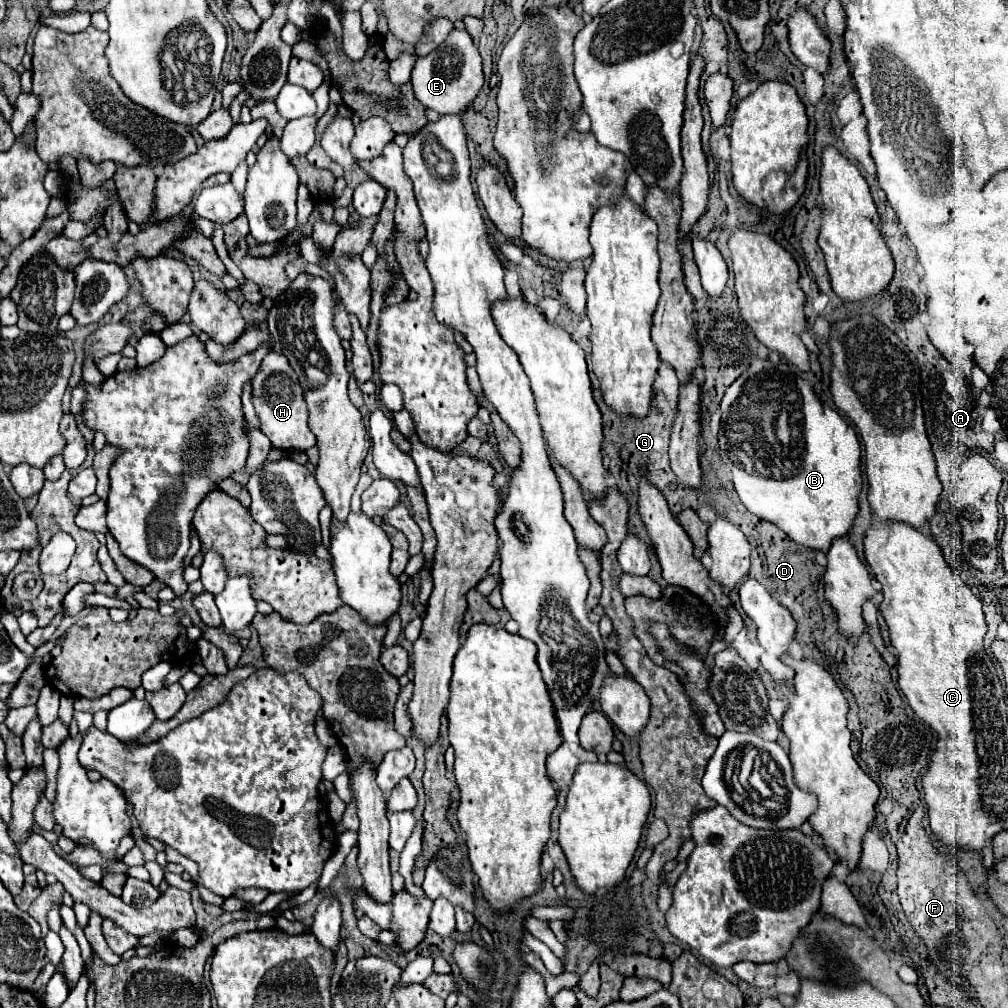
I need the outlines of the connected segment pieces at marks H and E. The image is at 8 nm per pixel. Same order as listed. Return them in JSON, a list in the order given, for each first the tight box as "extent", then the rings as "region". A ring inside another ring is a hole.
[{"extent":[252,350,314,450],"region":[[[272,350],[266,354],[260,366],[260,374],[252,380],[252,402],[262,422],[262,432],[270,438],[272,446],[290,450],[308,450],[314,446],[314,434],[308,428],[308,406],[304,402],[304,390],[296,378],[296,372],[288,364],[284,354]]]},{"extent":[412,28,484,114],"region":[[[454,28],[448,34],[448,38],[428,56],[418,58],[412,70],[412,86],[416,98],[426,108],[436,110],[438,114],[464,112],[478,96],[482,84],[484,84],[484,76],[482,76],[482,58],[478,54],[478,46],[472,42],[466,30],[458,30],[458,28]]]}]

